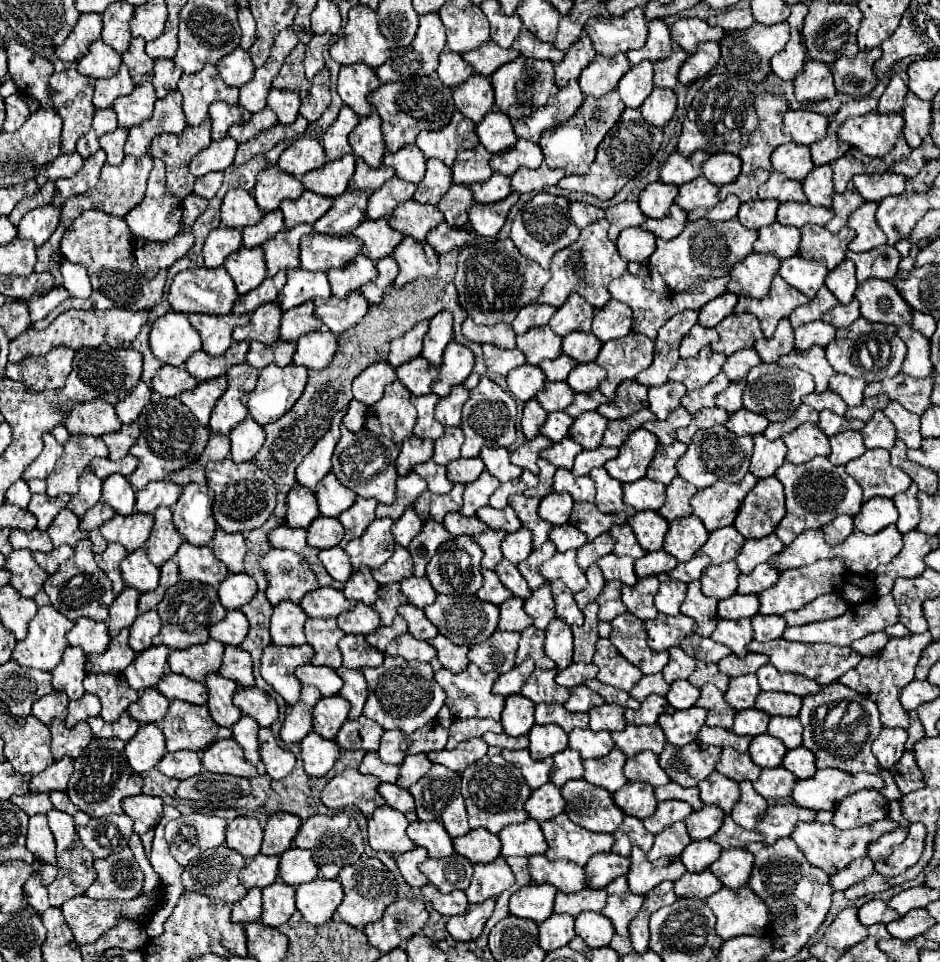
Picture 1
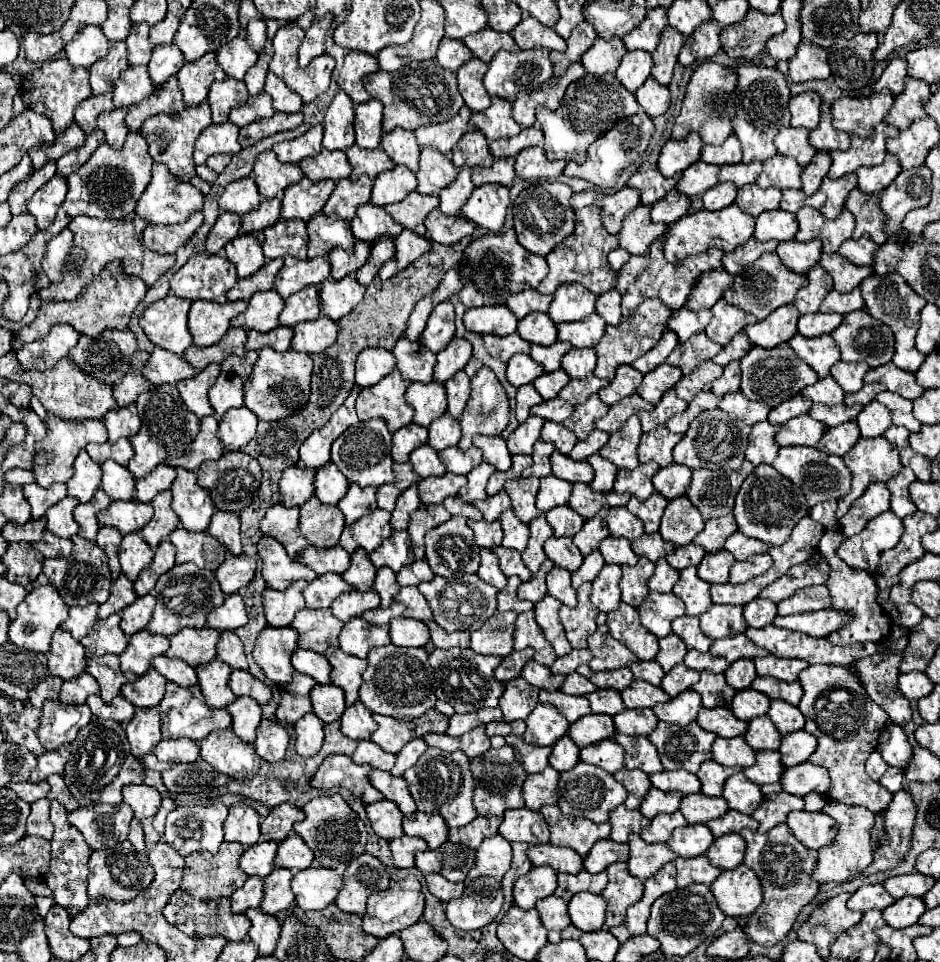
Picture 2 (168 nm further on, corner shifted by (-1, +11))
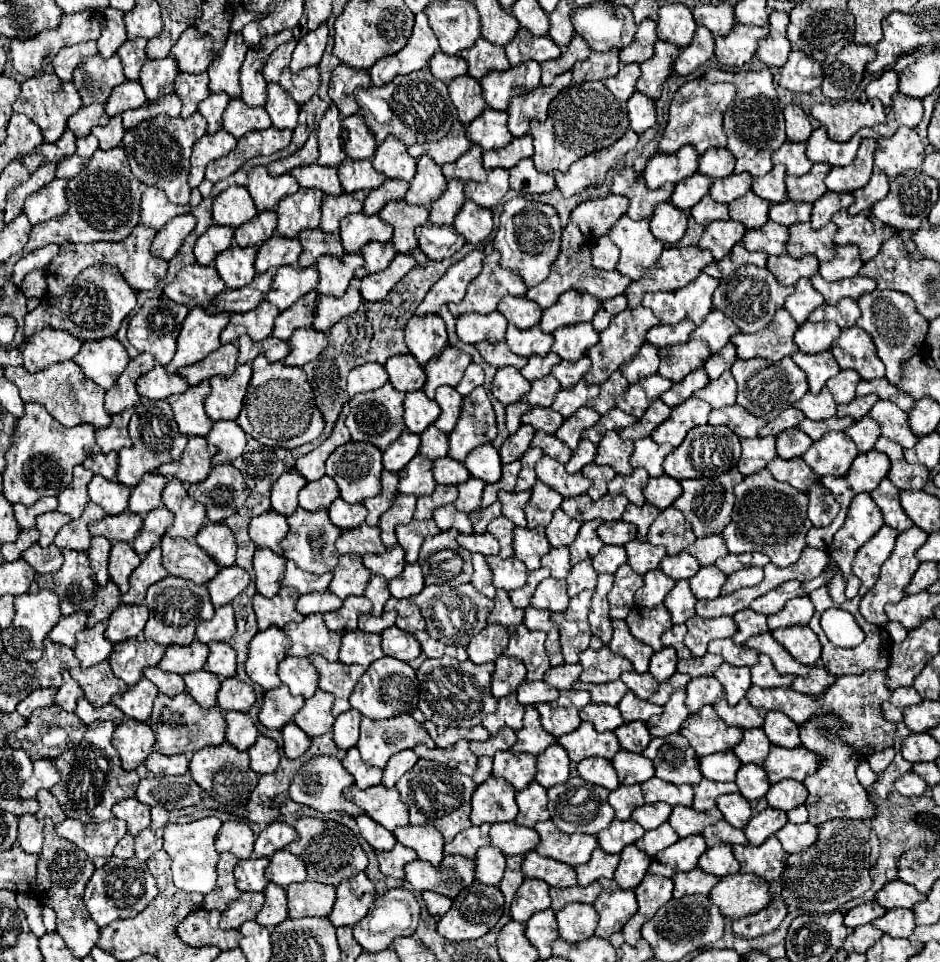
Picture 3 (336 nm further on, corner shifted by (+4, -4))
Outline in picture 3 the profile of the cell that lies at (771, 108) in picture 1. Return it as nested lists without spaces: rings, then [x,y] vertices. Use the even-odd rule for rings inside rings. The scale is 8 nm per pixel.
[[[708,68],[704,78],[708,82],[732,82],[736,86],[736,96],[728,112],[724,112],[724,130],[728,136],[726,148],[736,158],[734,174],[750,172],[754,178],[766,176],[772,170],[770,162],[772,152],[776,152],[786,142],[784,116],[782,116],[784,104],[778,100],[772,74],[768,72],[768,68],[758,72],[726,72],[720,68]]]

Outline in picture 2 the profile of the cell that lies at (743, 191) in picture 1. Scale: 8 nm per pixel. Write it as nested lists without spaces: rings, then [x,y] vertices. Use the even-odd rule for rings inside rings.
[[[735,163],[735,165],[723,165],[719,169],[719,181],[731,181],[737,187],[743,187],[747,183],[755,183],[757,177],[757,165],[745,165],[745,163]]]

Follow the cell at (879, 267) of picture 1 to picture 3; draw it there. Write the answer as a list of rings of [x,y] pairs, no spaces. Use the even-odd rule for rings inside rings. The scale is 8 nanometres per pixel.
[[[848,244],[848,246],[836,246],[838,256],[830,262],[822,262],[820,264],[820,276],[826,282],[836,282],[842,278],[852,278],[858,274],[858,270],[862,268],[862,258],[858,252],[858,246]]]

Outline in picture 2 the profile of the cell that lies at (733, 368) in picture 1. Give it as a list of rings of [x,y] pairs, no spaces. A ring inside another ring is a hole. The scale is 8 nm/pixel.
[[[739,331],[739,333],[723,347],[723,351],[713,357],[713,361],[715,361],[717,365],[723,365],[723,367],[725,367],[729,361],[735,361],[735,359],[745,357],[745,355],[747,355],[747,349],[751,349],[749,337],[747,337],[743,331]]]

